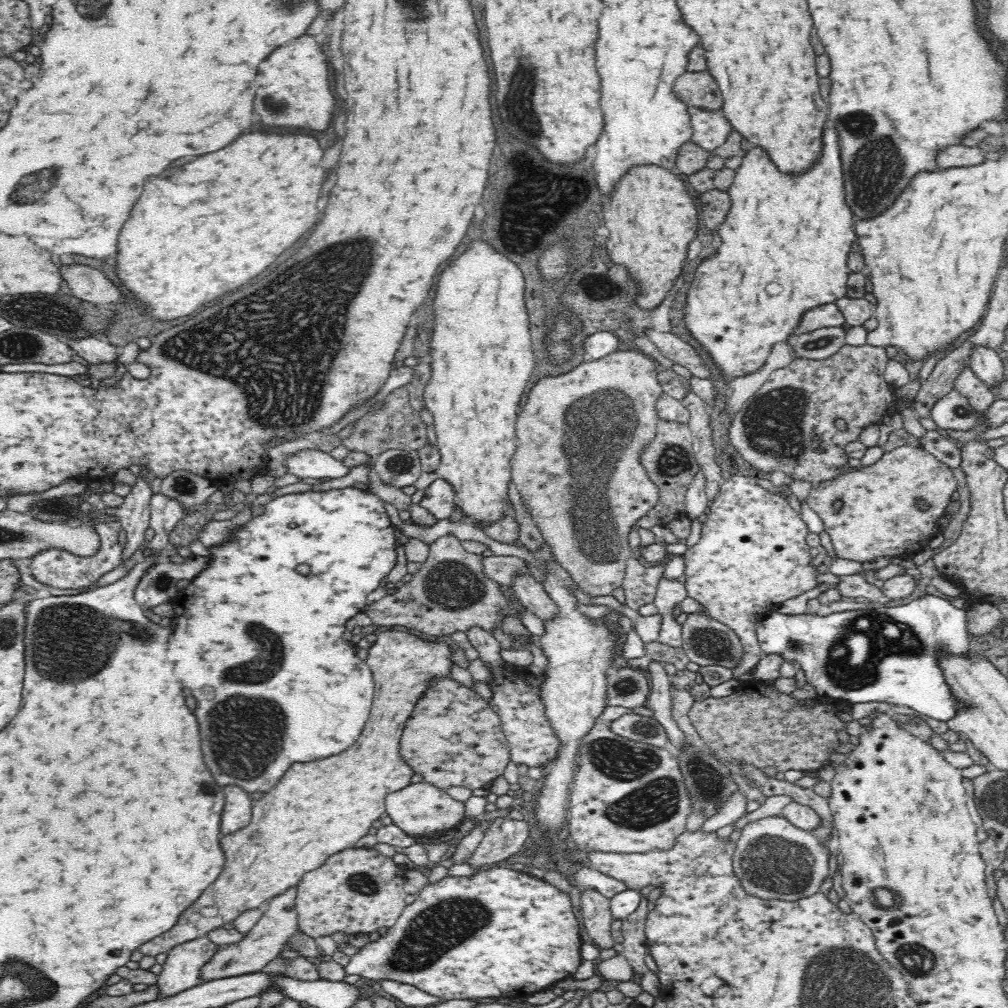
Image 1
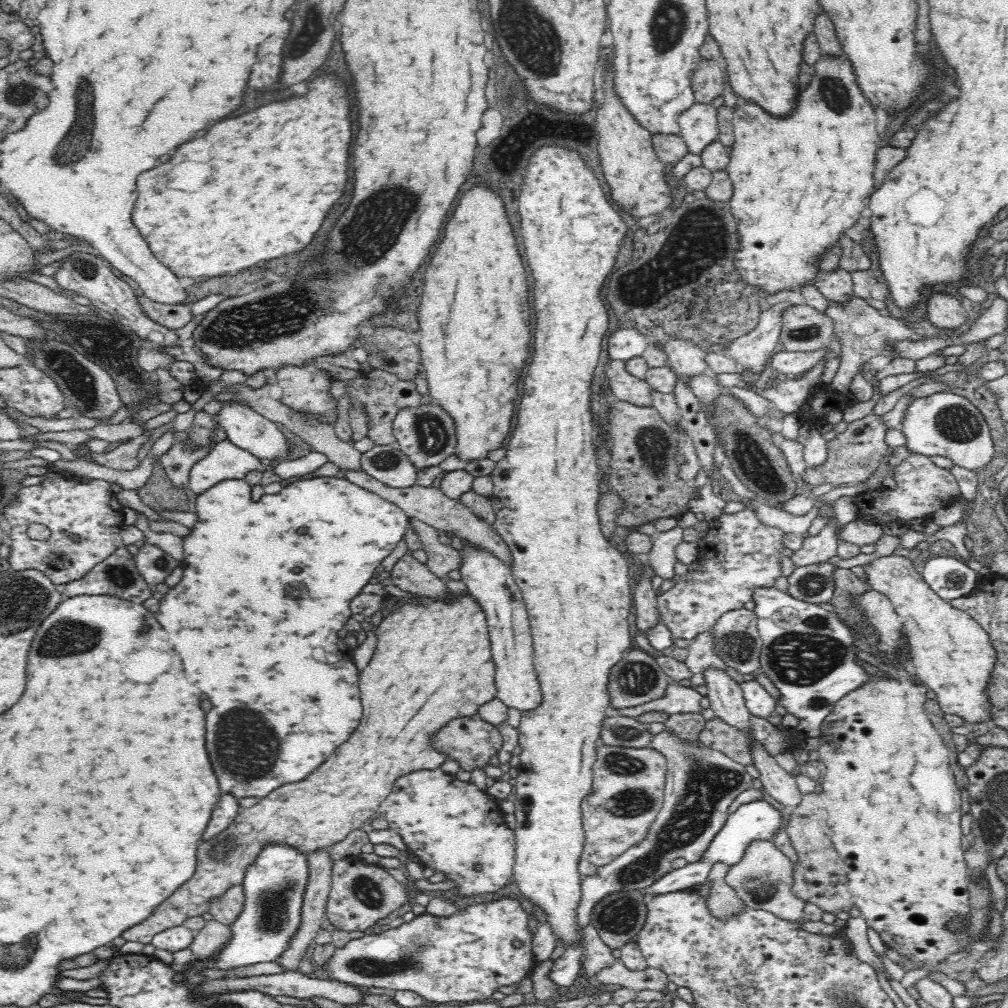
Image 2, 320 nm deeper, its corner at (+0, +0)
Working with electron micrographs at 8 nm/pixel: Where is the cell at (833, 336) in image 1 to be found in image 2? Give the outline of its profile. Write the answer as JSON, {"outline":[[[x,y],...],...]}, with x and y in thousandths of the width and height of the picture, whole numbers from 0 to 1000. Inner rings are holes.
{"outline":[[[800,302],[776,306],[774,333],[783,349],[807,349],[829,340],[825,316]]]}

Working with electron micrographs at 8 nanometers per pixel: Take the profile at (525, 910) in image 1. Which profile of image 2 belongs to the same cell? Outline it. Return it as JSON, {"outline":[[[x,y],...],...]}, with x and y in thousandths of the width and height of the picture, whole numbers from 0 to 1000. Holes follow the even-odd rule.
{"outline":[[[498,891],[493,895],[484,895],[484,897],[472,897],[472,899],[466,899],[460,904],[453,905],[448,909],[442,911],[431,910],[421,906],[418,908],[413,908],[408,915],[400,916],[393,921],[385,921],[378,923],[372,923],[368,928],[361,928],[358,931],[353,931],[343,935],[341,938],[334,939],[331,942],[331,946],[327,948],[327,951],[319,958],[318,964],[325,967],[325,971],[329,971],[335,974],[340,974],[351,978],[372,978],[373,980],[382,980],[388,984],[393,982],[408,982],[413,984],[421,990],[422,993],[427,993],[429,996],[434,997],[437,995],[445,996],[459,996],[459,995],[470,995],[475,993],[487,992],[490,982],[496,980],[496,978],[506,978],[512,976],[515,972],[518,972],[520,968],[526,966],[527,962],[531,958],[531,949],[528,945],[528,930],[531,922],[524,911],[524,907],[520,905],[516,895],[514,893],[506,893],[506,891]],[[510,935],[518,935],[518,938],[510,938]]]}

